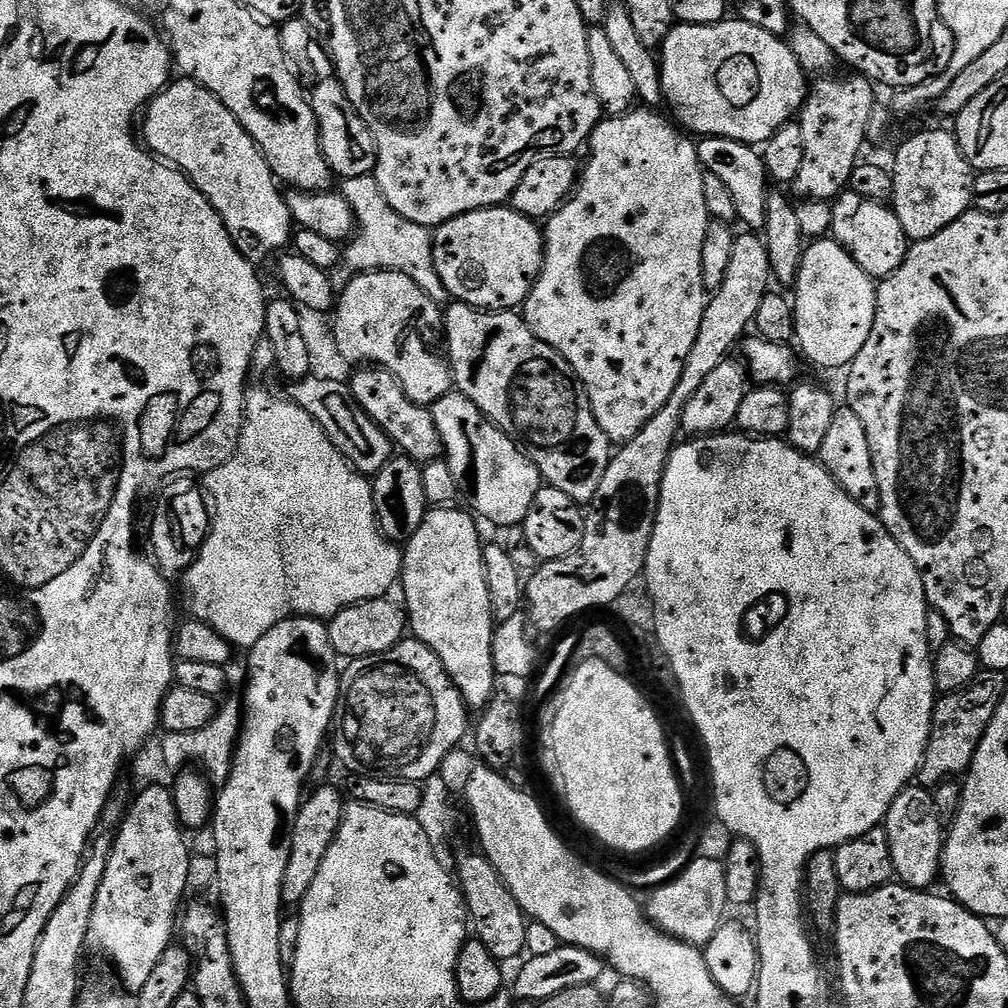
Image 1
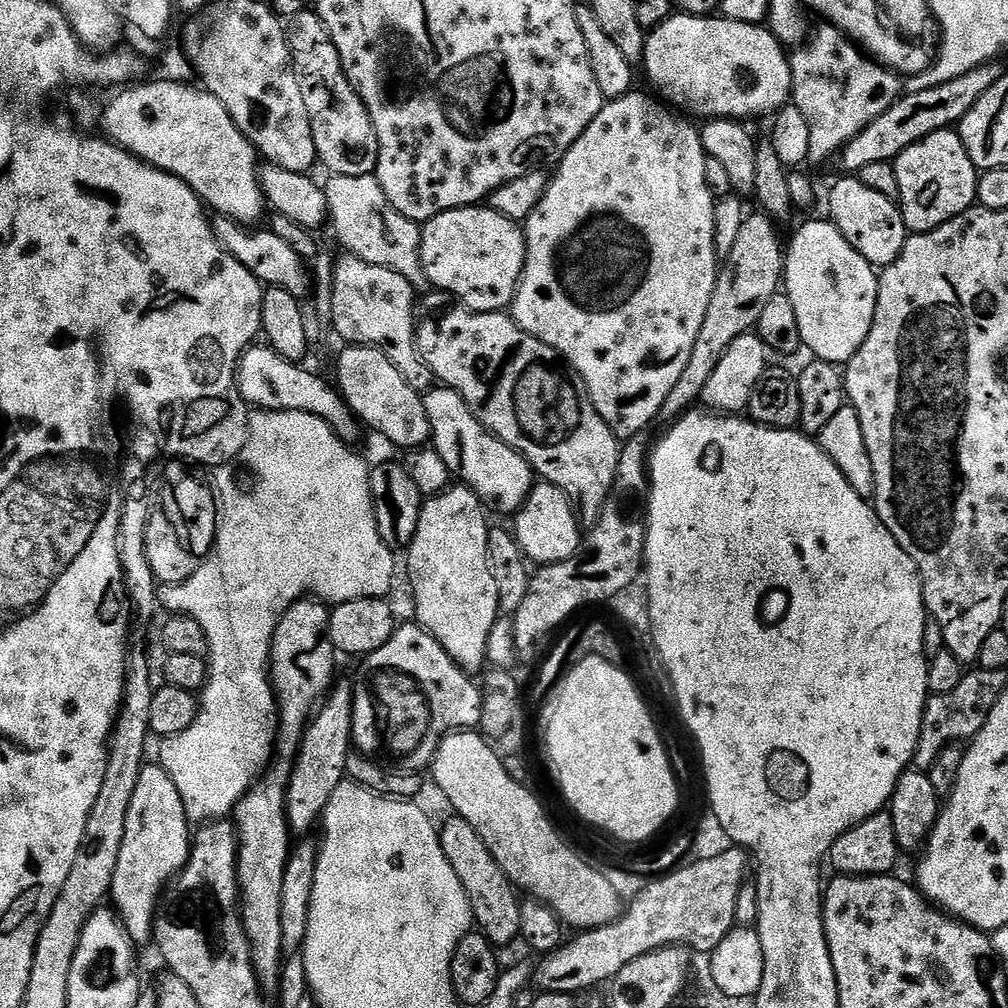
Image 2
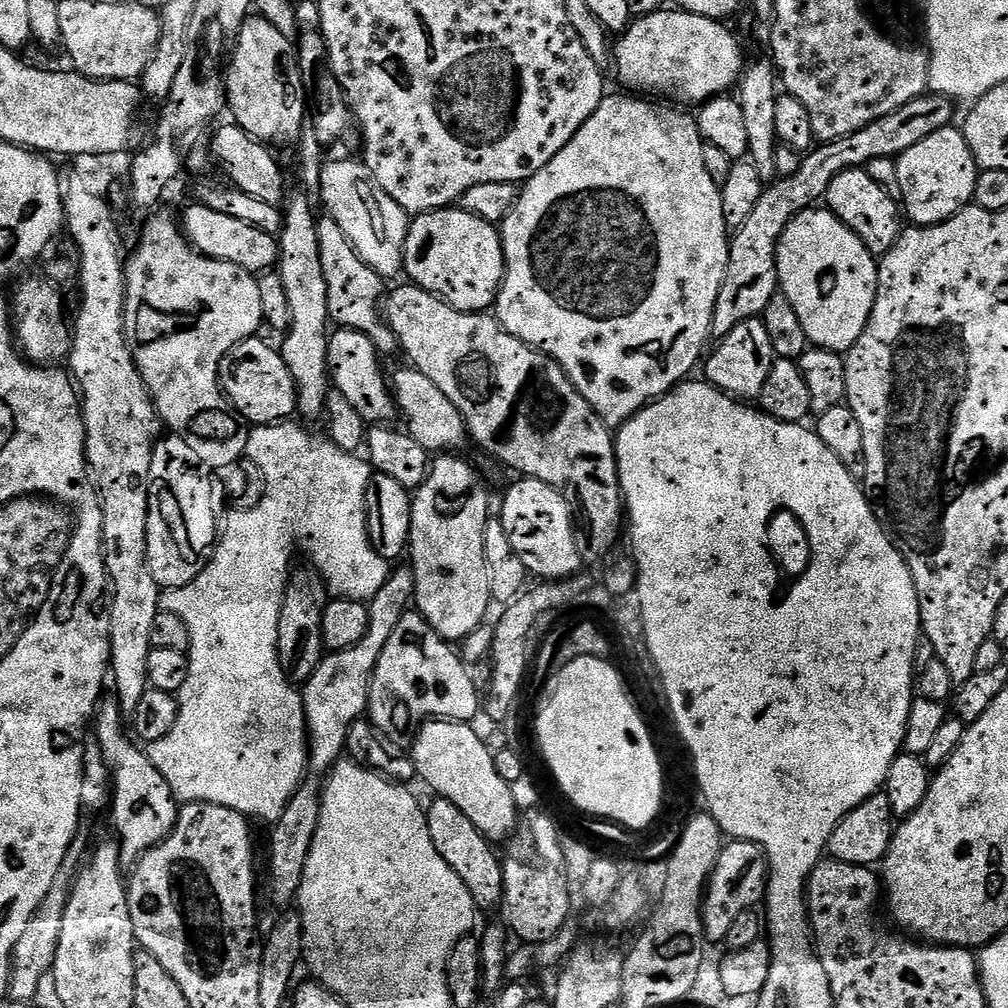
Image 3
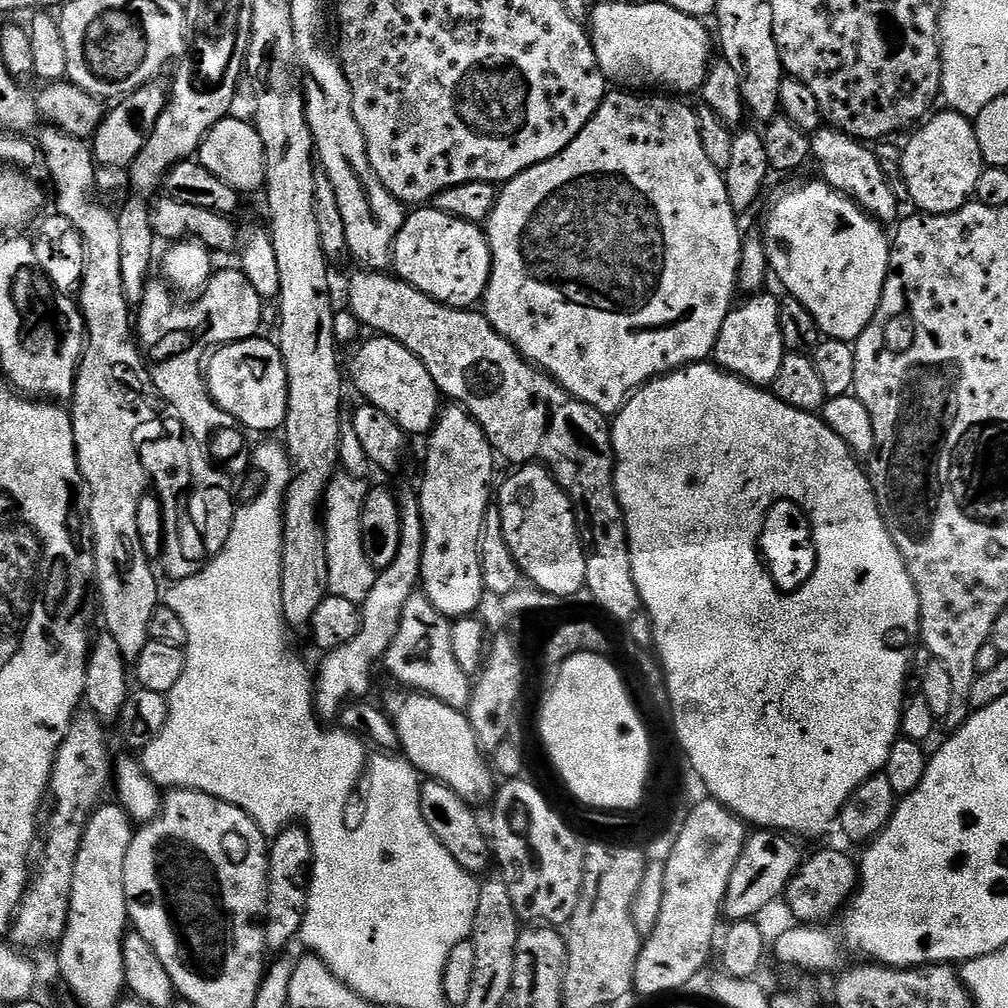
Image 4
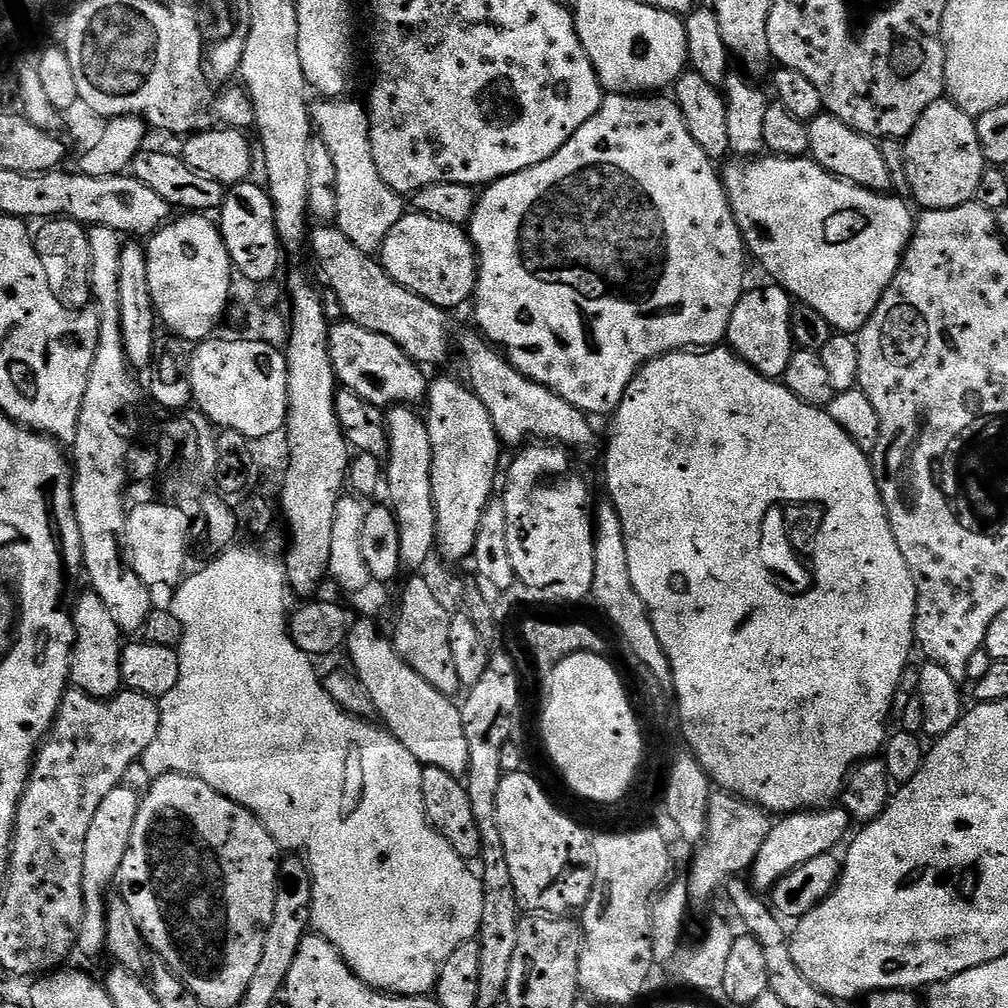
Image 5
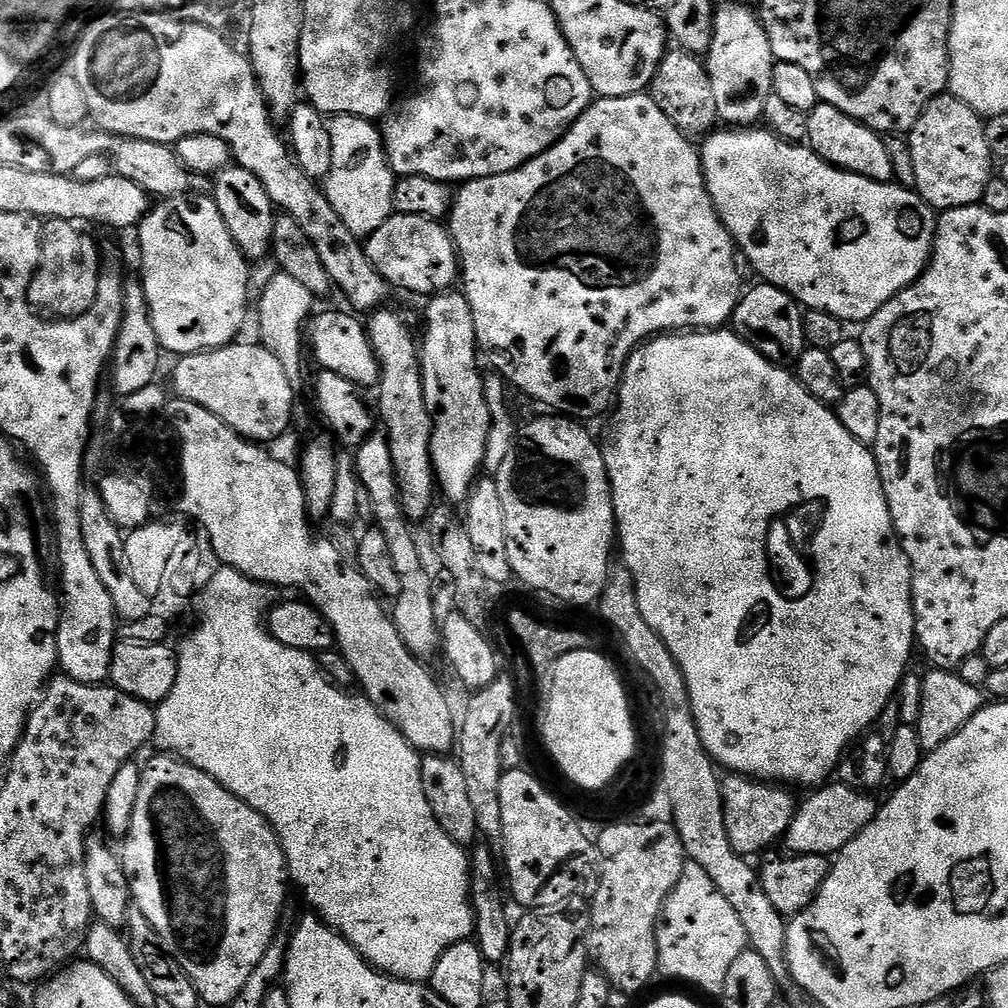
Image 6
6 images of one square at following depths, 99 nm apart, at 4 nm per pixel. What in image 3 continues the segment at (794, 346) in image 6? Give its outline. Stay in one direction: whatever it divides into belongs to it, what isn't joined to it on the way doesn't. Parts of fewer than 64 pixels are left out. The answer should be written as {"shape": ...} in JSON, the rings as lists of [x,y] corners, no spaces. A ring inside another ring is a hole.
{"shape":[[[763,319],[747,320],[742,326],[734,326],[730,334],[726,334],[716,349],[711,349],[706,363],[703,365],[703,379],[712,384],[720,392],[725,392],[741,402],[755,401],[762,394],[762,386],[766,386],[766,378],[770,378],[772,364],[777,360],[776,351],[770,342],[770,334],[766,334]]]}

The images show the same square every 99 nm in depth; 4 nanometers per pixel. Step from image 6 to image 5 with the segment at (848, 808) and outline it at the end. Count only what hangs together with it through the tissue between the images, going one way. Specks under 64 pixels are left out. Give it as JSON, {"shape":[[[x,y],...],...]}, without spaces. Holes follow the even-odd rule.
{"shape":[[[825,806],[819,810],[781,815],[773,823],[770,834],[766,834],[766,842],[762,842],[762,850],[758,850],[758,858],[752,864],[752,887],[761,894],[771,893],[772,887],[782,878],[786,878],[790,870],[798,870],[802,862],[810,862],[810,858],[818,858],[818,854],[835,853],[836,847],[845,843],[849,835],[848,827],[853,827],[853,824],[852,817],[842,806]]]}

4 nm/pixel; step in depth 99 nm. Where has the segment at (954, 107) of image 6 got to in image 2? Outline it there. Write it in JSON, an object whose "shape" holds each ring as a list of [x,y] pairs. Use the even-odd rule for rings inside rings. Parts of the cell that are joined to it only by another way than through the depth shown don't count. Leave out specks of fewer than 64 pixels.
{"shape":[[[945,130],[930,134],[930,138],[922,138],[922,142],[902,150],[894,163],[898,174],[900,213],[909,233],[934,230],[977,203],[978,169],[970,154],[966,154],[959,131]]]}

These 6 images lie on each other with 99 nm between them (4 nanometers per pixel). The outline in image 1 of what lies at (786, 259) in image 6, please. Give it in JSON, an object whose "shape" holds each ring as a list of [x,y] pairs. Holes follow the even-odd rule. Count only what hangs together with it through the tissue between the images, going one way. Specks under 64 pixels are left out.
{"shape":[[[821,238],[805,247],[794,291],[794,340],[800,343],[798,348],[803,359],[820,368],[847,369],[858,350],[866,346],[866,338],[870,338],[874,326],[876,284],[873,277],[864,273],[842,245],[831,238]]]}

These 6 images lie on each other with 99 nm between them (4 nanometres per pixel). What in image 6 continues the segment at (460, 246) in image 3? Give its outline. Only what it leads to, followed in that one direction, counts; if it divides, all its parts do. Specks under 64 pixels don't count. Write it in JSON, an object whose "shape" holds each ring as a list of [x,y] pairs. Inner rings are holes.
{"shape":[[[389,216],[373,236],[367,237],[366,251],[374,270],[378,270],[378,274],[389,285],[396,287],[397,284],[423,298],[449,291],[462,272],[451,231],[443,223],[428,220],[424,216]]]}

